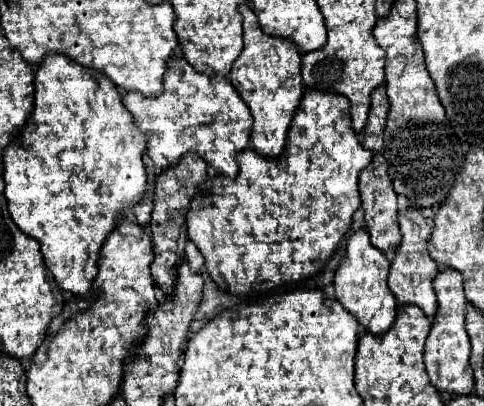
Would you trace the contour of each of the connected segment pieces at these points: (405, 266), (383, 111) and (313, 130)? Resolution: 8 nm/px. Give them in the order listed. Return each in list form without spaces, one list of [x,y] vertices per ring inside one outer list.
[[[408,206],[408,208],[400,210],[400,232],[402,232],[402,242],[396,248],[394,258],[392,258],[388,286],[398,302],[418,304],[424,310],[424,314],[428,318],[432,318],[436,314],[436,308],[438,308],[436,294],[432,288],[432,280],[438,274],[438,264],[430,258],[428,246],[426,246],[426,240],[432,232],[432,226],[428,224],[428,220],[422,216],[420,210],[416,210],[414,206]]]
[[[380,84],[374,92],[372,92],[372,102],[370,102],[370,114],[368,114],[368,122],[362,134],[376,134],[376,124],[380,124],[380,134],[382,134],[382,122],[380,118],[388,116],[388,98],[386,98],[386,86]]]
[[[306,90],[304,96],[302,96],[302,102],[296,108],[294,118],[290,122],[290,130],[288,130],[288,140],[286,140],[284,152],[278,158],[266,158],[266,156],[260,156],[256,150],[246,148],[246,150],[238,152],[238,166],[240,166],[240,170],[238,170],[238,176],[230,182],[232,186],[226,186],[226,180],[220,178],[220,176],[210,176],[202,184],[202,188],[198,190],[194,200],[190,202],[190,210],[186,214],[188,238],[204,254],[208,274],[218,284],[218,288],[224,290],[224,292],[230,292],[230,294],[256,294],[256,292],[262,292],[262,290],[270,290],[270,288],[276,288],[276,286],[282,286],[282,284],[290,284],[290,282],[298,282],[298,280],[304,280],[308,276],[318,274],[324,268],[324,264],[328,262],[328,258],[334,254],[338,242],[348,232],[348,228],[352,224],[352,214],[360,208],[358,176],[370,164],[370,160],[372,160],[372,152],[364,150],[360,146],[360,142],[356,138],[356,132],[352,128],[352,122],[350,122],[350,100],[346,96],[342,96],[342,94],[336,94],[336,92]]]

